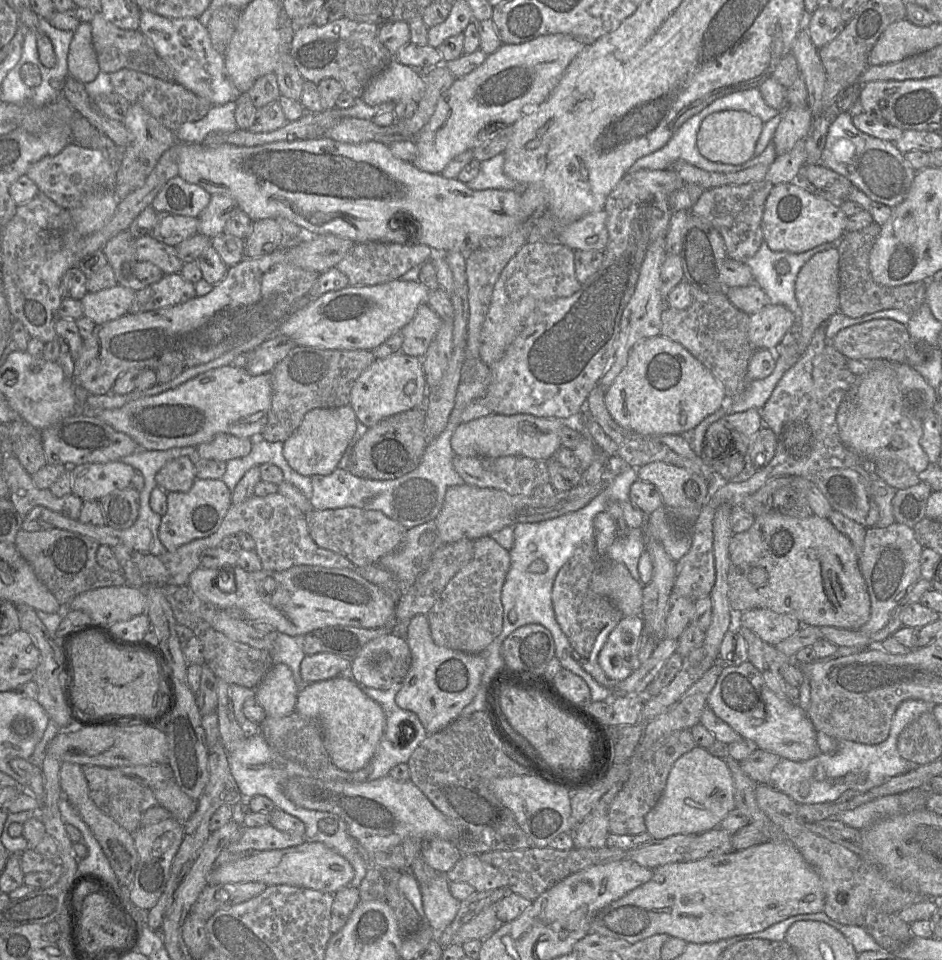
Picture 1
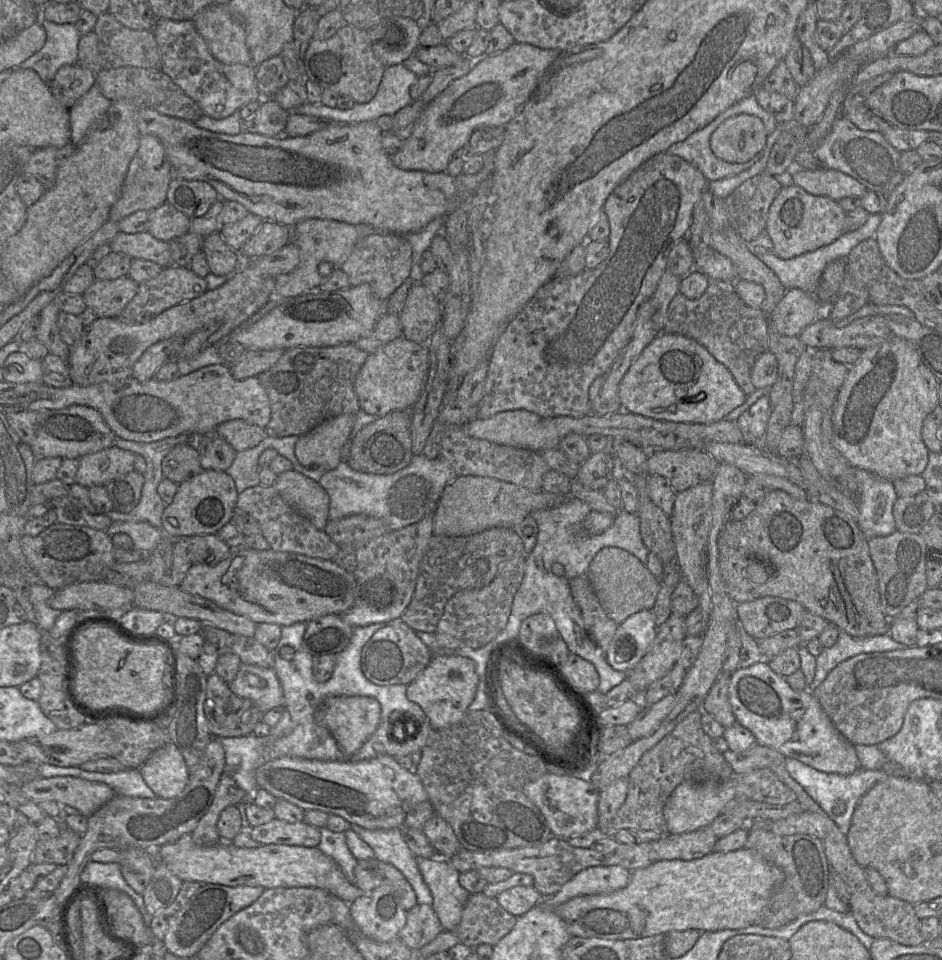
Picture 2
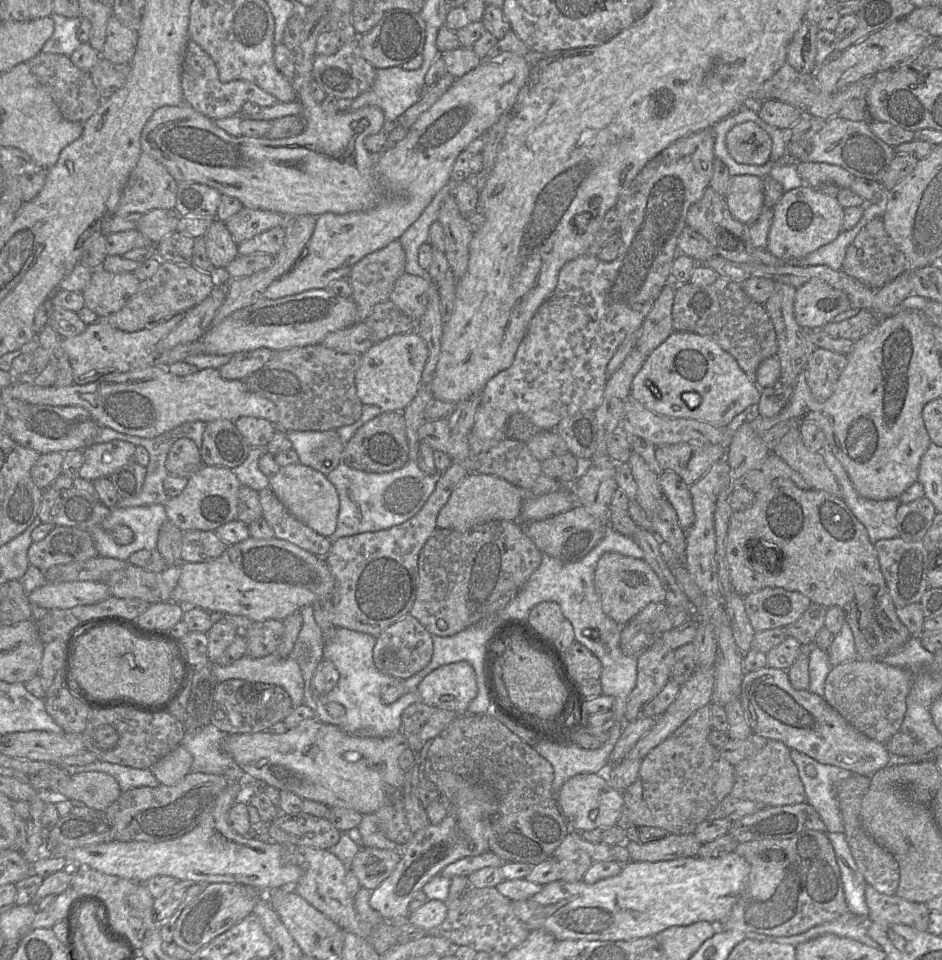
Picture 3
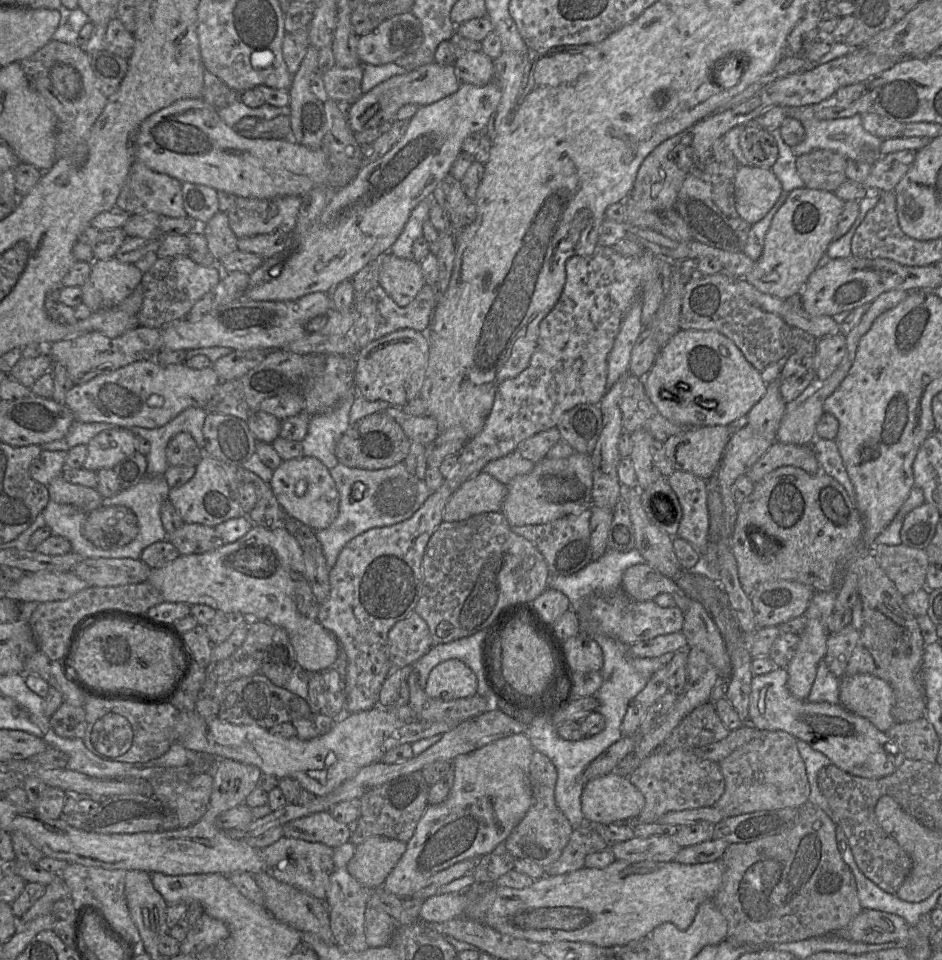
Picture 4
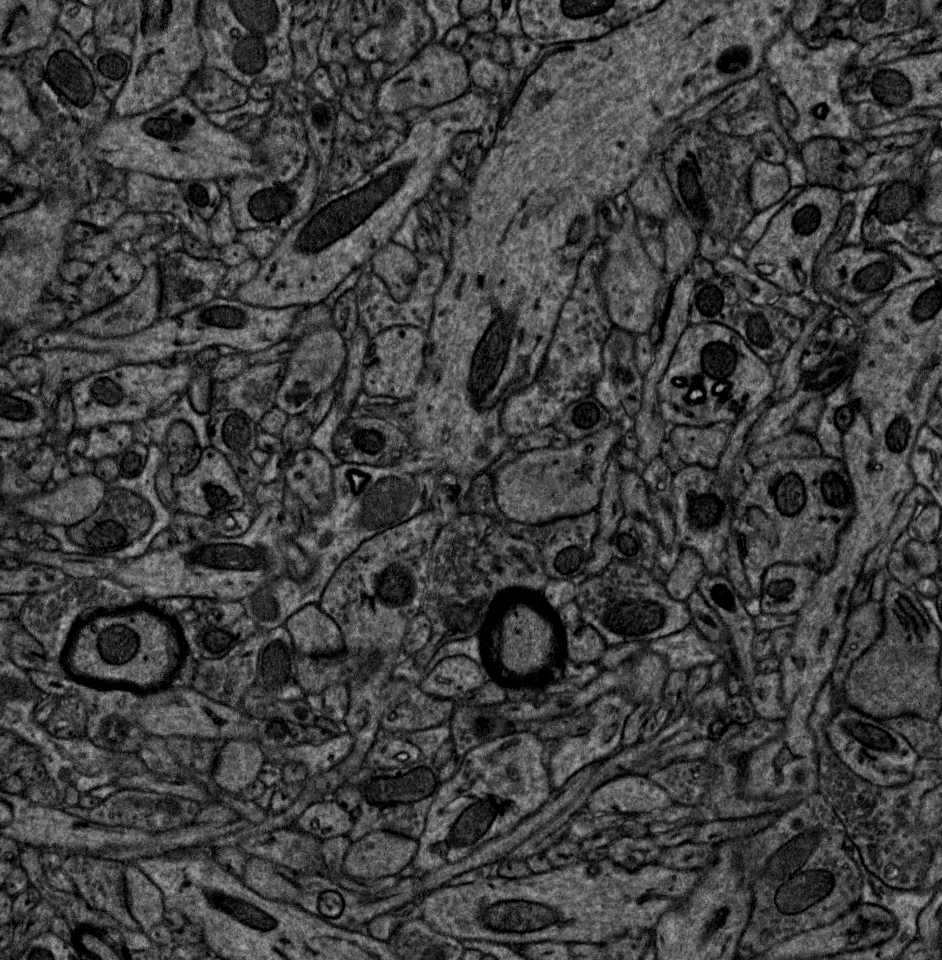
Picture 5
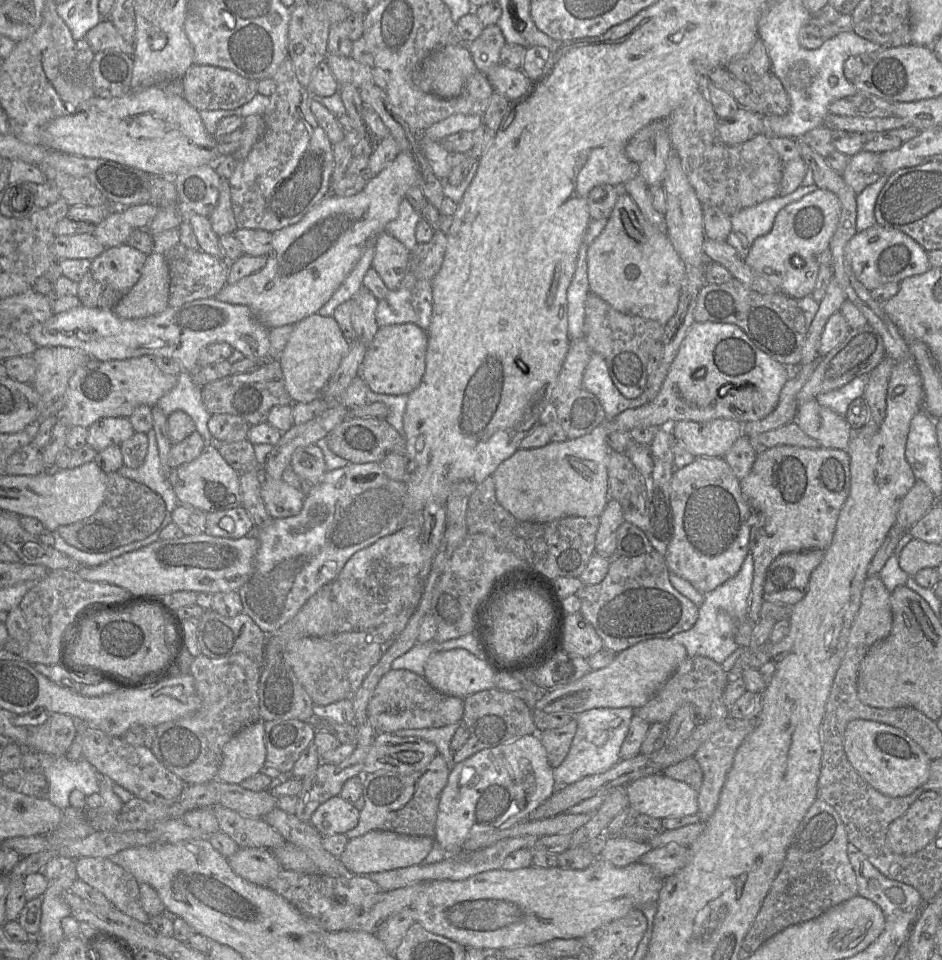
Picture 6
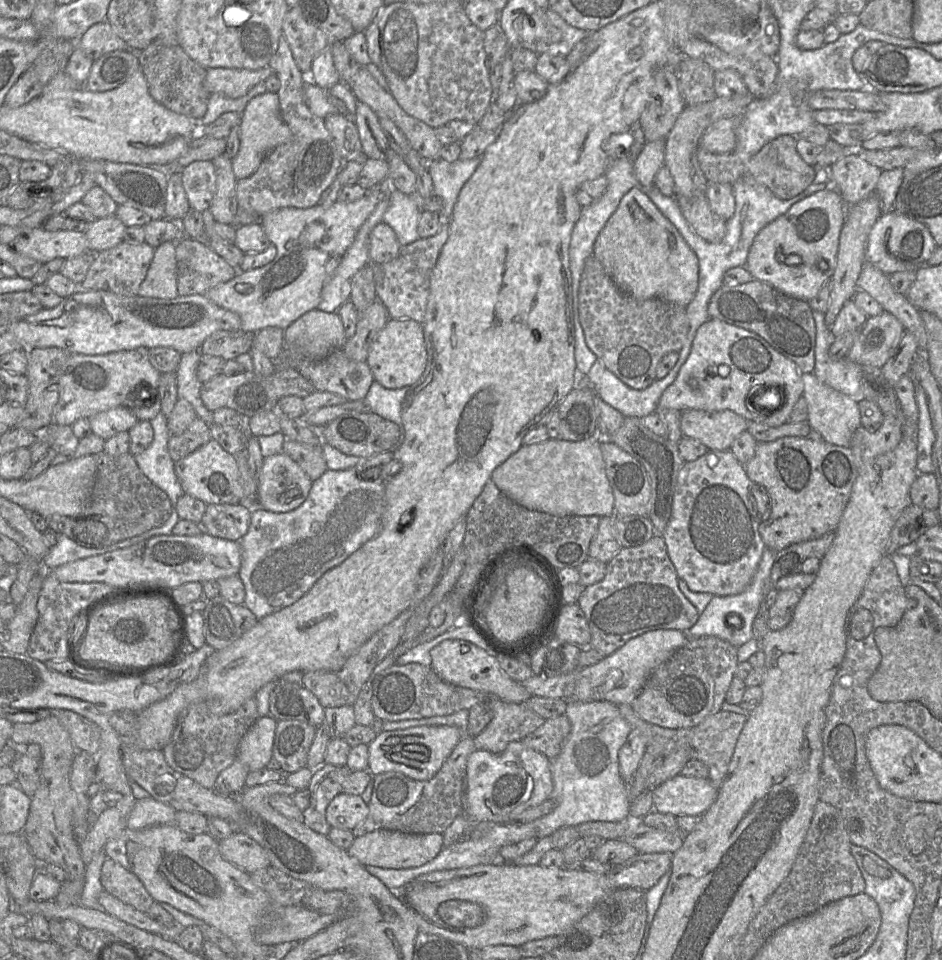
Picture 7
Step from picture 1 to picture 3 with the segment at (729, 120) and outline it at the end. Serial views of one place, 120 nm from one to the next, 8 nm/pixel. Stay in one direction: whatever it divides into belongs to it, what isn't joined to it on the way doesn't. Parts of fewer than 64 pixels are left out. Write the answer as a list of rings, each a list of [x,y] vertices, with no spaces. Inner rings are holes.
[[[743,122],[732,127],[726,135],[726,147],[739,164],[762,165],[772,154],[768,134],[754,122]]]

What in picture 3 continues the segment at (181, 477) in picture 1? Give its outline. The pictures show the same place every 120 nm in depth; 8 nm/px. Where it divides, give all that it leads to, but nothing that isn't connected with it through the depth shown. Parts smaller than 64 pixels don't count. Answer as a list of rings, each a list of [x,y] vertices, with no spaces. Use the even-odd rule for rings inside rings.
[[[177,438],[170,447],[166,469],[170,475],[189,478],[204,464],[196,444],[188,438]]]

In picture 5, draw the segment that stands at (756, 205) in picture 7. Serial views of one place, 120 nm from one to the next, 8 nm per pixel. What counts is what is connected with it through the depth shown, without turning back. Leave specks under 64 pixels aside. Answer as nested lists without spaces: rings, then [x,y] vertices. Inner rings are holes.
[[[791,187],[779,202],[763,211],[756,212],[737,239],[729,244],[729,254],[741,261],[745,261],[750,250],[764,235],[772,217],[803,190],[804,187]]]

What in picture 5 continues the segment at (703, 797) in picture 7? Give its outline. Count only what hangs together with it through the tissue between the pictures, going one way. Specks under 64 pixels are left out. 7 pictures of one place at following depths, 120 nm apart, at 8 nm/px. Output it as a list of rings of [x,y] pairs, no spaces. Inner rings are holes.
[[[625,774],[597,788],[590,795],[585,810],[592,815],[637,815],[672,804],[666,790],[647,776]]]

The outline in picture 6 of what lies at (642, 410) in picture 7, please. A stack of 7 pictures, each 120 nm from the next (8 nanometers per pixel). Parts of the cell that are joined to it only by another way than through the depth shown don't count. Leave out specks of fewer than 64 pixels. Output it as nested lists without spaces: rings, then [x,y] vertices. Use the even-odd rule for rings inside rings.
[[[597,353],[591,354],[583,374],[582,387],[599,400],[606,419],[648,402],[644,392],[636,399],[625,398],[613,384],[604,357]]]

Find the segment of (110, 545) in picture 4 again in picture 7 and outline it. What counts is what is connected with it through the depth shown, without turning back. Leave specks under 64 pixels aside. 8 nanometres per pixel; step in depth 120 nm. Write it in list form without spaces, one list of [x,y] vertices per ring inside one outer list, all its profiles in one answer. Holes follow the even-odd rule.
[[[104,451],[97,453],[97,473],[92,495],[85,509],[77,516],[52,515],[47,517],[48,526],[63,533],[75,543],[86,548],[101,548],[162,526],[171,515],[168,495],[154,485],[138,467],[135,456],[130,452],[112,456]]]

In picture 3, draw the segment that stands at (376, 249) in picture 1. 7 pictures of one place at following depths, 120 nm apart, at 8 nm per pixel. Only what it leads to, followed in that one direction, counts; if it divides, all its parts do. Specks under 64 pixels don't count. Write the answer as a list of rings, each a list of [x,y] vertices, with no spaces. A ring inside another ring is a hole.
[[[394,240],[387,246],[368,254],[358,261],[347,280],[352,288],[351,298],[356,304],[355,323],[361,323],[372,312],[373,308],[388,301],[397,279],[405,272],[406,256],[399,240]]]

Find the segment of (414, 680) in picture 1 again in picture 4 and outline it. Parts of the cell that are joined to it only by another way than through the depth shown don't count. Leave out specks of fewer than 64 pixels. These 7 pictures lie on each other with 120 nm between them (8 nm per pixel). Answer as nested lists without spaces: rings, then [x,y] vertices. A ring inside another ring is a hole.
[[[449,659],[431,670],[423,690],[445,701],[470,697],[477,692],[477,677],[461,660]]]

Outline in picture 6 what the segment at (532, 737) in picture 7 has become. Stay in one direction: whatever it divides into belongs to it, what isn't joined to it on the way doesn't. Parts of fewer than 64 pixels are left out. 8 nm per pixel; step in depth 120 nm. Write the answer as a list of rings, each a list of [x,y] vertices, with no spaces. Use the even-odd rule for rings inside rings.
[[[570,715],[570,722],[555,729],[538,733],[544,746],[550,766],[558,767],[565,759],[570,749],[572,739],[577,730],[575,715]]]

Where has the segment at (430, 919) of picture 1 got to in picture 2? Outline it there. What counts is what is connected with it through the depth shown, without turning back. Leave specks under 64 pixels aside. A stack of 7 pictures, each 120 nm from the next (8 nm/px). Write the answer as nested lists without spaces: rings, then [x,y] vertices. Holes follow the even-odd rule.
[[[417,857],[419,871],[432,894],[432,908],[444,931],[459,925],[470,893],[460,885],[460,872],[443,859]]]

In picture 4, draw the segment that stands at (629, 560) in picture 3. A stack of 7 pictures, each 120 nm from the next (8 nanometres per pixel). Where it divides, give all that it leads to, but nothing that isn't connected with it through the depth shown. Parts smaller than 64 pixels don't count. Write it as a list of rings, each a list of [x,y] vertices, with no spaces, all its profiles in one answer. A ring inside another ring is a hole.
[[[647,563],[636,564],[626,569],[622,576],[622,590],[635,601],[651,601],[661,593],[670,594],[675,606],[686,611],[690,597],[669,578]]]

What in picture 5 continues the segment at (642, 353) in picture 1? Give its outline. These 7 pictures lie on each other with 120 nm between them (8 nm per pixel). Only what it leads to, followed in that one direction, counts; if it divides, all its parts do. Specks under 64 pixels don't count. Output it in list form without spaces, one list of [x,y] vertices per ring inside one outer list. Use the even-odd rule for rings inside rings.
[[[702,323],[697,325],[689,325],[682,333],[676,348],[673,352],[667,370],[662,379],[657,384],[657,397],[660,408],[661,417],[668,426],[686,425],[692,427],[705,427],[718,422],[736,423],[745,415],[753,411],[760,403],[769,399],[774,390],[775,378],[770,374],[769,366],[760,359],[745,343],[743,338],[734,330],[718,324],[718,323]]]

